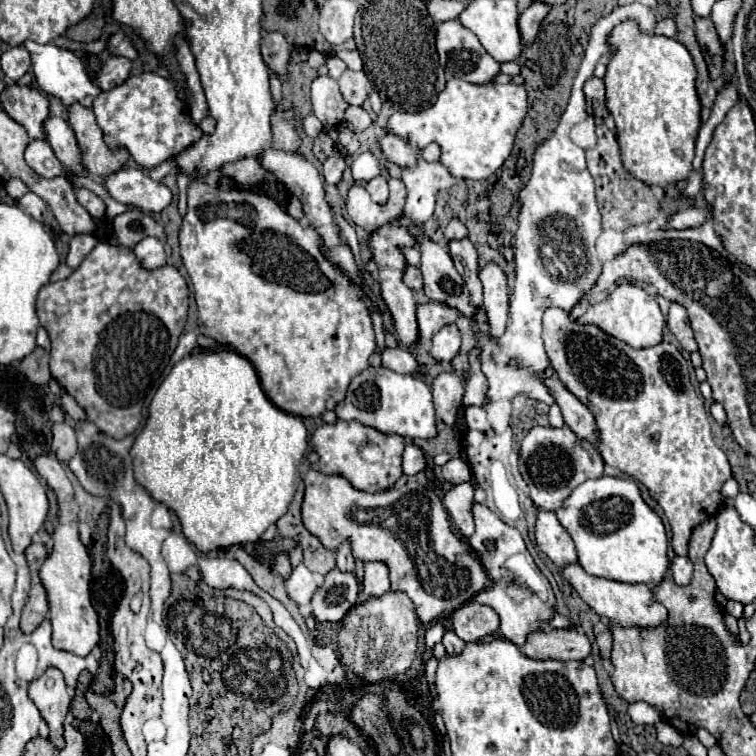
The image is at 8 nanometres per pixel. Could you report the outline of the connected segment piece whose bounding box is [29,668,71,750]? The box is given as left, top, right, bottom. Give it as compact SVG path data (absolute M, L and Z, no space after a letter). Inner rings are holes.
M49 668L41 678L29 684L29 698L49 726L49 742L61 750L65 746L63 724L71 704L63 674Z

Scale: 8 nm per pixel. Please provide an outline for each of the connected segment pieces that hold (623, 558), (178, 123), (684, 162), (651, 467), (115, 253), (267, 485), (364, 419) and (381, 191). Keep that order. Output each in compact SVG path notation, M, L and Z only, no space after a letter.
M601 476L587 480L555 512L571 534L581 568L591 576L619 582L643 582L655 586L663 580L667 560L667 536L661 518L643 502L633 478Z
M153 72L129 76L113 90L101 92L93 102L93 112L99 128L103 130L105 144L111 150L127 148L131 158L145 170L151 170L177 156L203 136L199 124L189 120L189 110L185 118L185 102L179 100L171 80Z
M635 20L617 24L607 44L611 48L611 60L603 76L605 106L617 126L623 166L637 180L661 188L671 186L679 178L689 178L683 196L695 198L703 192L703 176L691 168L695 138L701 126L701 104L695 92L697 70L691 54L679 40L643 32Z
M547 308L545 314L543 314L543 342L545 342L545 350L547 350L547 356L551 360L551 366L557 370L557 376L559 380L563 382L563 386L575 394L589 410L591 414L595 416L595 426L597 426L597 450L601 454L601 458L605 460L605 464L613 466L613 468L619 468L623 474L629 474L633 476L637 482L641 482L647 490L649 490L649 496L663 508L667 520L669 520L669 526L671 526L671 546L675 550L675 554L681 554L685 556L687 554L687 542L689 542L689 536L691 536L691 530L693 526L697 526L699 522L703 522L705 518L709 516L715 516L717 510L723 506L723 498L719 494L719 488L723 486L723 482L727 482L731 478L731 468L729 468L729 462L727 462L727 456L725 452L713 442L713 436L711 436L711 428L709 428L709 418L707 418L707 412L705 412L705 406L703 406L703 400L695 394L691 382L689 382L689 364L687 360L683 358L683 354L679 352L677 346L673 346L671 342L659 342L655 346L649 346L649 348L633 348L609 334L605 334L603 330L599 330L597 326L589 326L589 324L579 324L575 320L571 320L567 316L565 310L561 308Z
M97 244L69 278L39 290L37 316L51 338L51 374L105 436L125 438L139 426L143 400L161 378L187 322L187 296L187 282L173 266L145 270L137 264L131 248L111 244Z
M197 350L179 360L157 388L149 416L131 446L133 472L153 500L173 510L185 538L201 552L257 542L285 512L299 486L299 460L307 450L307 428L299 416L273 406L261 390L251 362L235 350Z
M369 366L363 370L363 374L355 376L349 384L345 400L337 404L335 414L341 420L357 420L385 434L399 434L403 438L431 438L437 434L437 420L429 386L421 378L397 374L385 366Z
M378 176L373 180L370 180L365 189L370 194L372 200L378 204L385 204L389 196L389 188L387 179L383 176Z

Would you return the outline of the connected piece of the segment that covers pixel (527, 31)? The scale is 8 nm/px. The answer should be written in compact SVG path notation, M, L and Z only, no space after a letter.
M533 2L527 10L523 10L519 14L519 32L521 32L521 40L523 44L531 44L539 32L539 24L545 18L545 14L549 12L549 4L543 2Z

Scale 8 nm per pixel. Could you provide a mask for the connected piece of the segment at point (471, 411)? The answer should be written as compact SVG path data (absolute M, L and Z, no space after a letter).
M467 406L465 408L465 422L467 422L469 428L481 430L481 432L491 428L491 424L487 422L487 412L481 406Z

